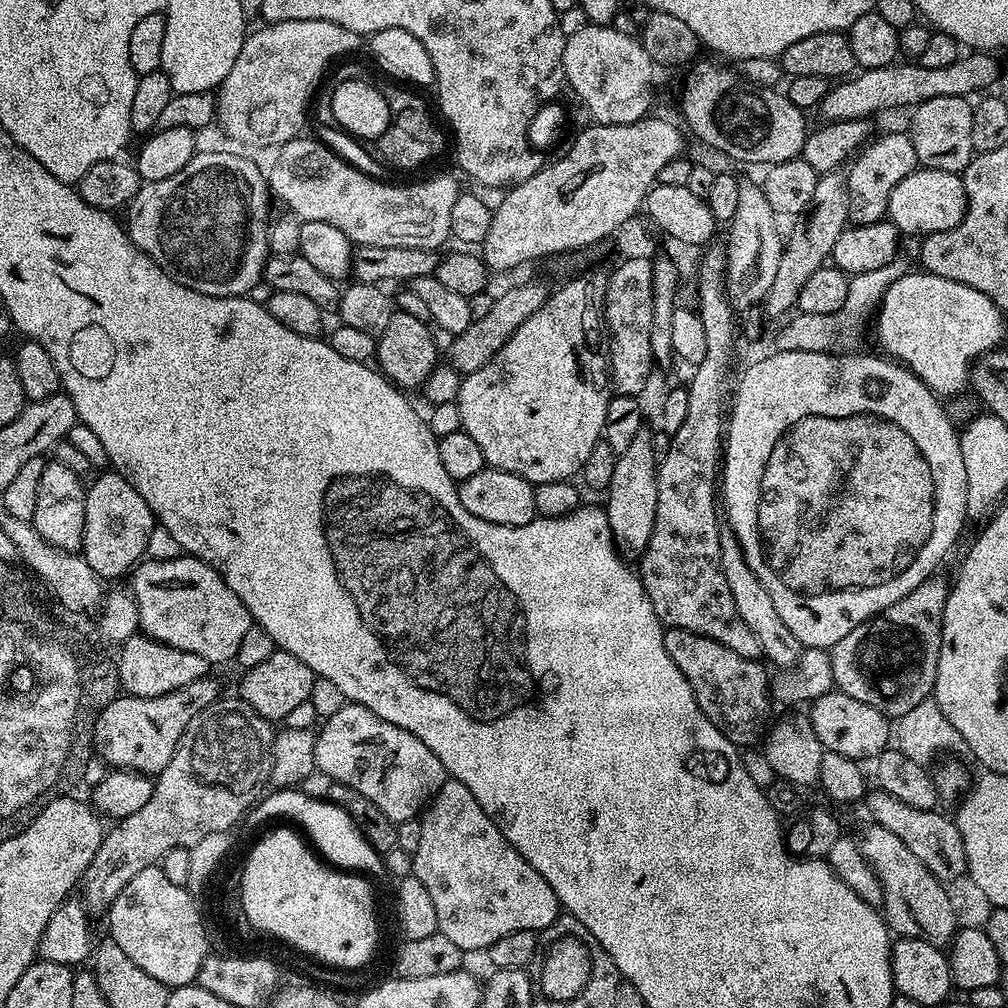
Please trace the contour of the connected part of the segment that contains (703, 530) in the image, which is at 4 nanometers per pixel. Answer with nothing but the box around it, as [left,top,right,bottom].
[638,247,761,660]

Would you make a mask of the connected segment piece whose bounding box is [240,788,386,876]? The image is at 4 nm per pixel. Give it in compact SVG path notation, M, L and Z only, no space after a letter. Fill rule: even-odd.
M300 788L275 789L272 794L267 793L253 805L242 821L240 831L251 837L263 824L270 820L272 814L286 812L291 814L299 829L307 836L317 853L333 867L343 871L371 876L384 876L386 869L383 855L378 853L368 840L357 829L356 824L348 814L332 801L310 796ZM270 794L270 795L269 795Z

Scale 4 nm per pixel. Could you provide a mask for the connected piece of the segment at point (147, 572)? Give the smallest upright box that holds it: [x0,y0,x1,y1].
[130,554,254,665]

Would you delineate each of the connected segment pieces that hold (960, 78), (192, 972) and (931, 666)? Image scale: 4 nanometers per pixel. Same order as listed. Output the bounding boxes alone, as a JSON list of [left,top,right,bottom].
[[818,50,1000,121],[106,866,209,990],[830,574,949,718]]

